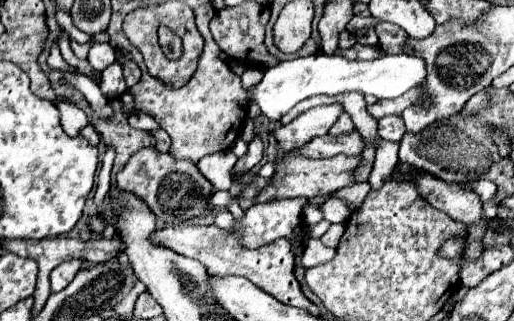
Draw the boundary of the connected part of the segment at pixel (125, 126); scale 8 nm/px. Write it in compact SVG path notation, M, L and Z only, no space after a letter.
M119 98L111 100L111 106L115 110L115 116L111 120L101 120L101 118L97 118L95 112L91 112L91 118L93 118L95 130L101 134L105 144L115 146L117 156L115 156L115 164L113 164L113 172L111 172L111 178L115 178L115 174L125 166L129 156L141 148L153 146L155 138L145 130L135 130L129 126L129 122L127 122L129 110L123 106L123 102Z

